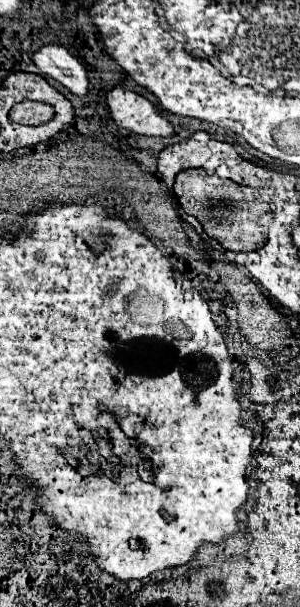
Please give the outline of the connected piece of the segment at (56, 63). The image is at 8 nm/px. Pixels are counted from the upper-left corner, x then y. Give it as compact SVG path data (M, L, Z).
M43 45L33 53L33 63L39 69L39 75L47 75L61 85L65 85L77 97L87 95L89 79L85 67L61 45Z

